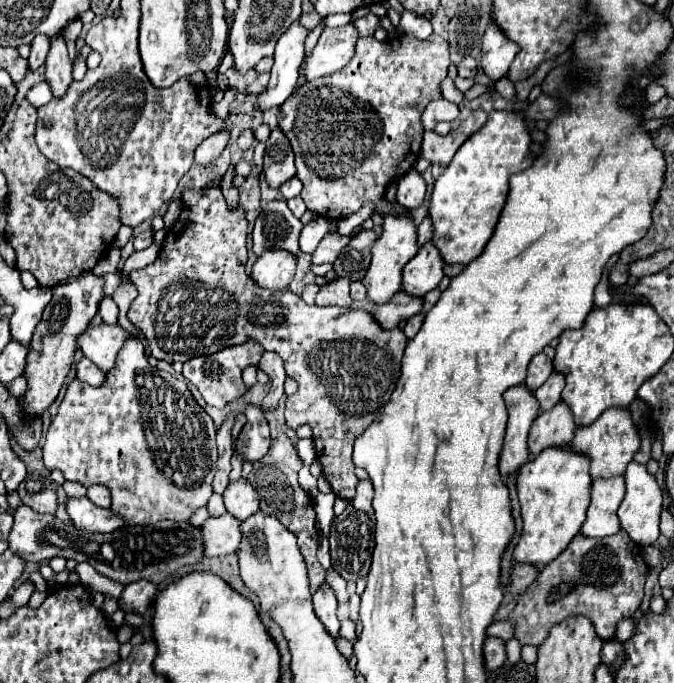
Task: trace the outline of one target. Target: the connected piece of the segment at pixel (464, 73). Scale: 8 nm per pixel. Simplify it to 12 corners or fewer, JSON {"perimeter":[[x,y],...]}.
{"perimeter":[[465,57],[457,65],[459,77],[475,77],[479,71],[475,59]]}

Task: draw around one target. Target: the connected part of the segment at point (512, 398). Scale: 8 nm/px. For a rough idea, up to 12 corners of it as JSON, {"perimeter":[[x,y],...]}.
{"perimeter":[[523,385],[505,391],[509,423],[499,471],[529,461],[529,429],[539,415]]}

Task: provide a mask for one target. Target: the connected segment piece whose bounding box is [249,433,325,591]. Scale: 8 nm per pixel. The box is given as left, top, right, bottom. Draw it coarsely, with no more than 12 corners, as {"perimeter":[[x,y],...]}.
{"perimeter":[[279,433],[249,483],[261,511],[299,541],[311,591],[325,581],[311,497],[297,483],[303,461]]}

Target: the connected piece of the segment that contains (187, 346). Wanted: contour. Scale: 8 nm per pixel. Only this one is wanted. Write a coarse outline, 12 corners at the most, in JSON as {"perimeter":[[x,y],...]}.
{"perimeter":[[185,191],[129,321],[185,363],[245,341],[299,383],[337,497],[397,385],[403,329],[245,273],[247,219]]}

